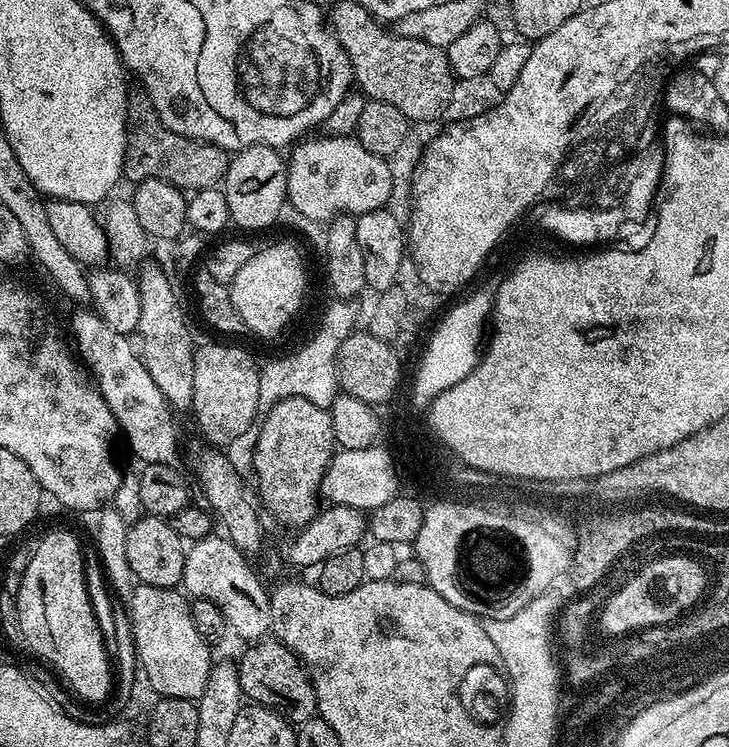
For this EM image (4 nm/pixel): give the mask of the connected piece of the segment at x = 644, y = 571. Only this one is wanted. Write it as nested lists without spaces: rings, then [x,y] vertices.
[[[687,554],[664,556],[638,569],[606,602],[601,605],[598,624],[610,636],[637,633],[652,627],[666,626],[694,608],[707,593],[710,576],[707,567]]]

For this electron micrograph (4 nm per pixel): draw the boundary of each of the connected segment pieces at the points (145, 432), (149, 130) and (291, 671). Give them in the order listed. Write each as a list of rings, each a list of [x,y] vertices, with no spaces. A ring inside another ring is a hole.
[[[78,308],[74,311],[68,328],[75,351],[114,414],[117,427],[123,436],[125,434],[131,450],[144,464],[175,463],[178,436],[173,409],[155,385],[154,378],[147,373],[135,345],[130,344],[131,339],[127,335],[112,330],[93,309]]]
[[[132,90],[128,94],[126,110],[126,150],[124,151],[125,181],[132,180],[133,185],[144,180],[158,178],[170,182],[185,193],[193,194],[203,188],[215,188],[223,181],[228,169],[229,153],[213,144],[203,144],[200,140],[187,140],[174,134],[158,118],[154,102],[143,90]]]
[[[265,638],[247,645],[238,659],[240,684],[243,695],[251,703],[272,708],[289,724],[299,726],[317,715],[316,695],[312,679],[304,663],[288,647],[275,638]]]

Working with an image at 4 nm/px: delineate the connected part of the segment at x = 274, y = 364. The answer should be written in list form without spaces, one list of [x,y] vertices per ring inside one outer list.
[[[336,298],[331,302],[333,304],[320,316],[320,329],[301,348],[259,365],[258,402],[261,413],[268,413],[275,404],[286,398],[306,398],[306,402],[314,402],[314,406],[327,409],[336,401],[341,391],[340,379],[336,376],[336,355],[342,342],[346,342],[350,333],[357,331],[358,324],[352,300]]]

